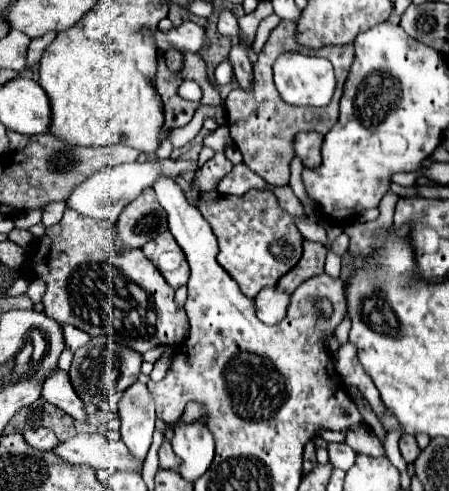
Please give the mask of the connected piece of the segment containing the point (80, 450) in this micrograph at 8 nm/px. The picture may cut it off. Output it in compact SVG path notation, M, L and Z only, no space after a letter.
M80 433L70 437L68 441L58 443L52 449L54 455L58 455L62 461L72 465L90 465L92 469L108 469L112 471L140 471L142 465L138 465L126 445L122 441L110 441L100 433Z

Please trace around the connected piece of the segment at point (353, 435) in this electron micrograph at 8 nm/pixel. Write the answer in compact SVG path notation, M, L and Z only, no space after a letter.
M366 427L366 429L350 429L346 433L346 445L350 445L356 453L364 453L370 457L382 457L384 447L378 441L378 437Z

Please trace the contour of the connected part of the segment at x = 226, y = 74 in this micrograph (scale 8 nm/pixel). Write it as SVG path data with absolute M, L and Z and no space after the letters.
M224 59L224 61L216 67L214 77L216 77L216 83L218 83L218 85L226 85L226 83L232 81L232 77L234 77L234 67L232 67L230 59Z

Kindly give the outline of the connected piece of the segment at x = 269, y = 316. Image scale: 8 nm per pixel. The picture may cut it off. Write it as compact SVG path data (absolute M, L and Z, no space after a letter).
M278 287L262 289L262 293L256 295L254 305L256 305L256 317L266 323L266 325L276 325L286 317L286 305L288 305L288 295L280 291Z

